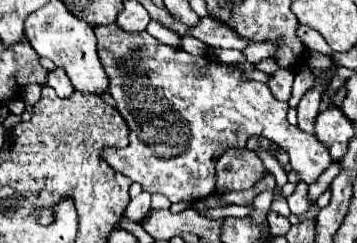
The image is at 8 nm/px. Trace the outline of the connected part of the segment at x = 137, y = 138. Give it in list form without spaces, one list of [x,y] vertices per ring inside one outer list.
[[[117,24],[95,26],[97,50],[101,64],[109,76],[109,94],[115,98],[121,116],[129,124],[131,144],[124,149],[103,150],[103,158],[109,166],[139,182],[149,194],[163,194],[171,202],[207,198],[215,190],[215,162],[229,148],[245,148],[249,136],[265,136],[289,154],[291,168],[301,174],[301,180],[313,184],[319,176],[333,164],[327,148],[299,126],[287,122],[287,102],[279,102],[263,82],[253,82],[243,78],[243,70],[229,72],[227,64],[221,64],[207,56],[191,56],[181,48],[171,48],[157,42],[147,32],[131,34],[117,28]]]

